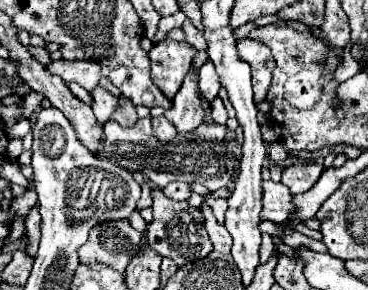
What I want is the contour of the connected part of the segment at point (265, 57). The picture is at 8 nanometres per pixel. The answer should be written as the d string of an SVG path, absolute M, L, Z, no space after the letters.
M240 39L238 41L238 55L250 63L252 67L252 87L254 87L254 101L260 103L266 99L270 81L272 81L272 55L268 47L256 43L254 39Z

